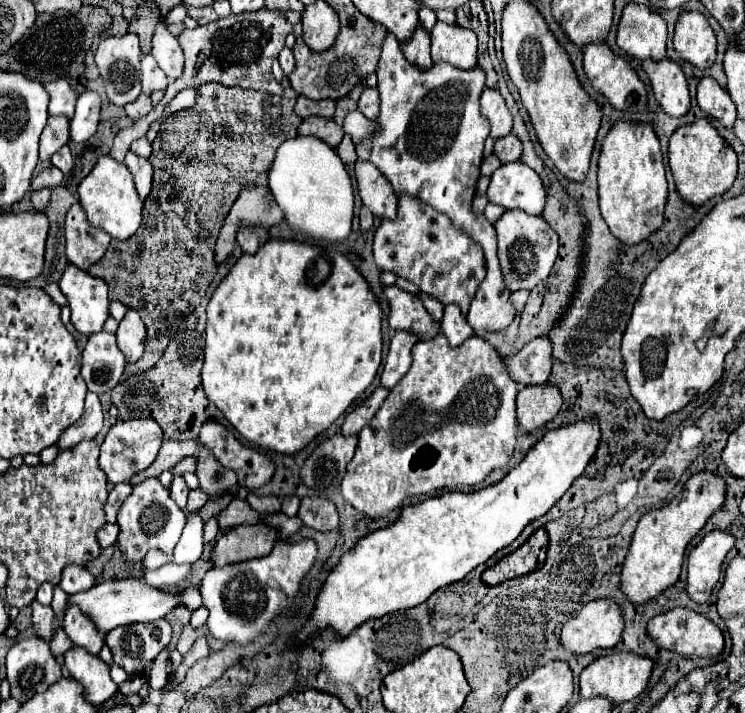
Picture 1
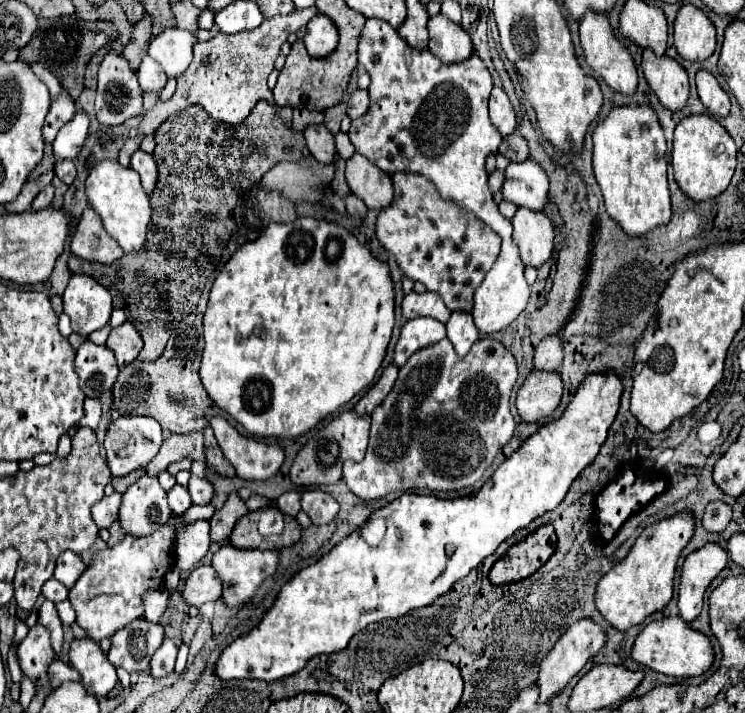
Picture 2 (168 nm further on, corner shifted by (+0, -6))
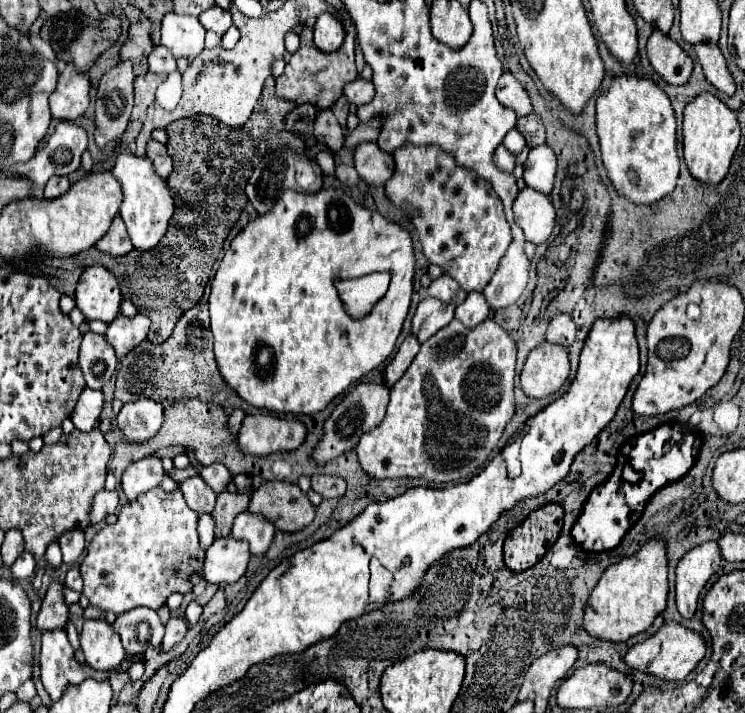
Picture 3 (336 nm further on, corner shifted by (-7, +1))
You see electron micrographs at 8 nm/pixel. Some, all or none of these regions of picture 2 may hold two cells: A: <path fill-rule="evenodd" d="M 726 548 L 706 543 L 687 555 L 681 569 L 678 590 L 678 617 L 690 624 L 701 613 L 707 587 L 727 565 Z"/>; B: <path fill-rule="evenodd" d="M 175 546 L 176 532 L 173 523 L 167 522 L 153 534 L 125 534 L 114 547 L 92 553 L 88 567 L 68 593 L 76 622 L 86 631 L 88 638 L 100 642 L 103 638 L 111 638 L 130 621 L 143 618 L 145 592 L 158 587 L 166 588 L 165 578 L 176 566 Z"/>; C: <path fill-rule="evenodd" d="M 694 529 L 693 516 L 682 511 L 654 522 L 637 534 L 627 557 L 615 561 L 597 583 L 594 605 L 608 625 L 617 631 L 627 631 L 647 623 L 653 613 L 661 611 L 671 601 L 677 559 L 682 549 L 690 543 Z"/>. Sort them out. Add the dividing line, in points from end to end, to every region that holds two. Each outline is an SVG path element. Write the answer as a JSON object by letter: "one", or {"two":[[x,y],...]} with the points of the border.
{"A":"one","B":"one","C":"one"}

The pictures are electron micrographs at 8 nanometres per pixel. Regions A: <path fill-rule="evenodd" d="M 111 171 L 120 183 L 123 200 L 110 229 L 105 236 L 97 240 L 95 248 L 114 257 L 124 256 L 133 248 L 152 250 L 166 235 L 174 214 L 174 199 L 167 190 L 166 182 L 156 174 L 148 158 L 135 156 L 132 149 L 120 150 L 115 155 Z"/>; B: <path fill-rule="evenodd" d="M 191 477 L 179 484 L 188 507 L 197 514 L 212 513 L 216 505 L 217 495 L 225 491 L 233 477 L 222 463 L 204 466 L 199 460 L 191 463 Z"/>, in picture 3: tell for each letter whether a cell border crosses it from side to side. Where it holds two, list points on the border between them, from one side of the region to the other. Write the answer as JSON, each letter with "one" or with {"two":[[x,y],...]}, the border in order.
{"A":{"two":[[119,213],[131,244],[134,247]]},"B":{"two":[[193,473],[205,483],[217,494]]}}

